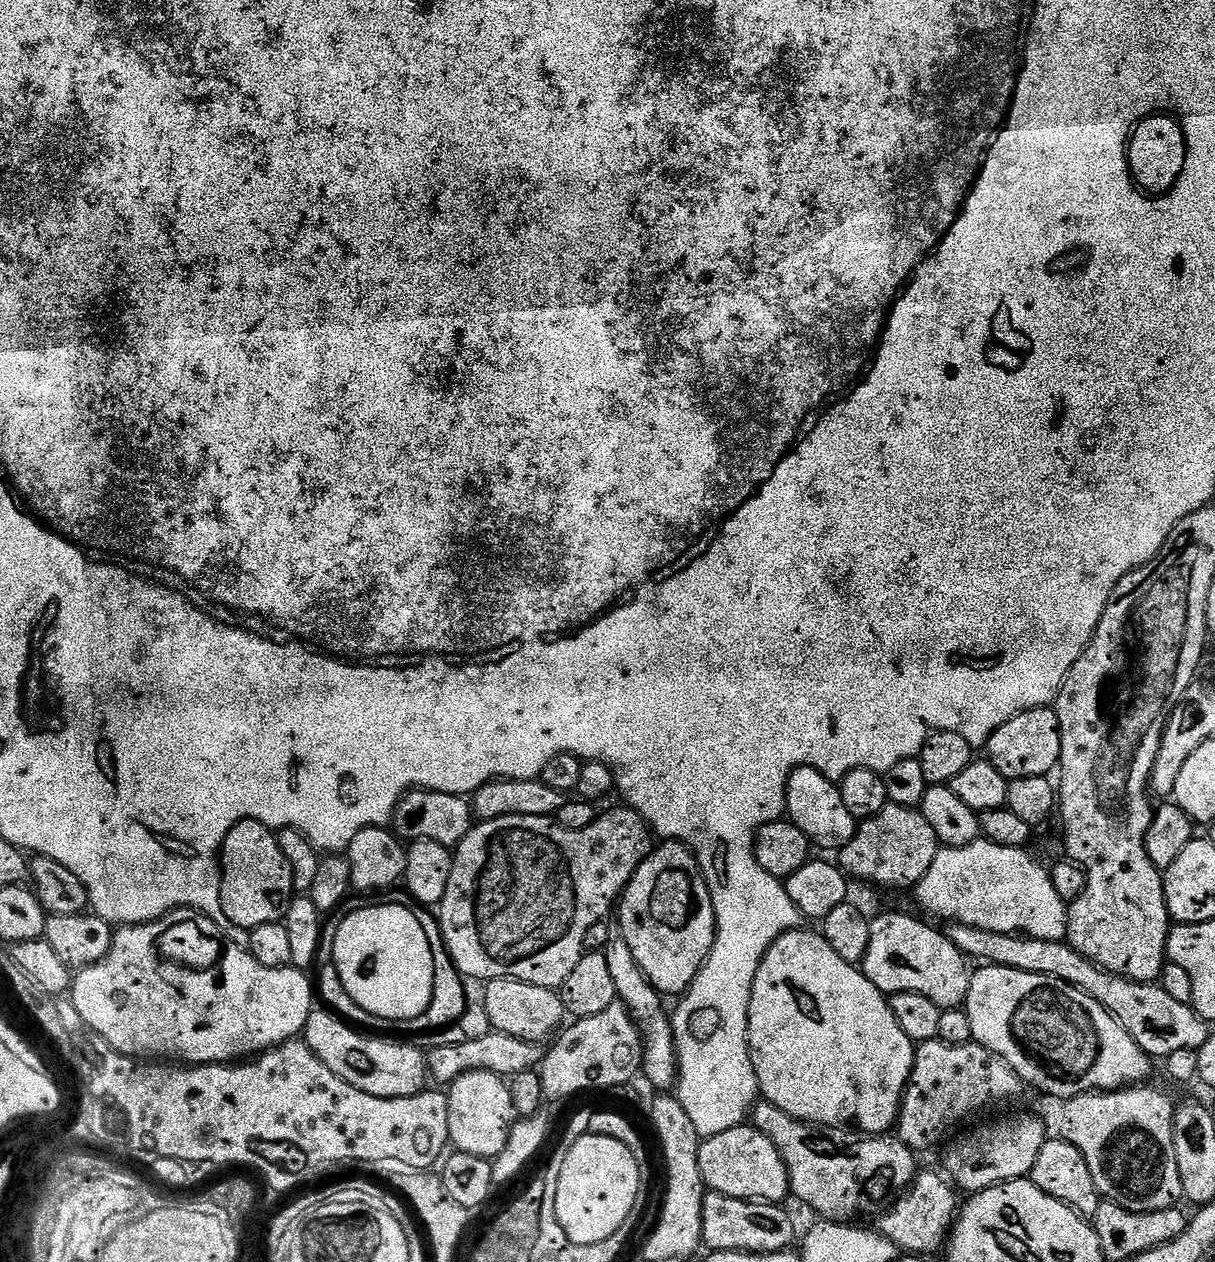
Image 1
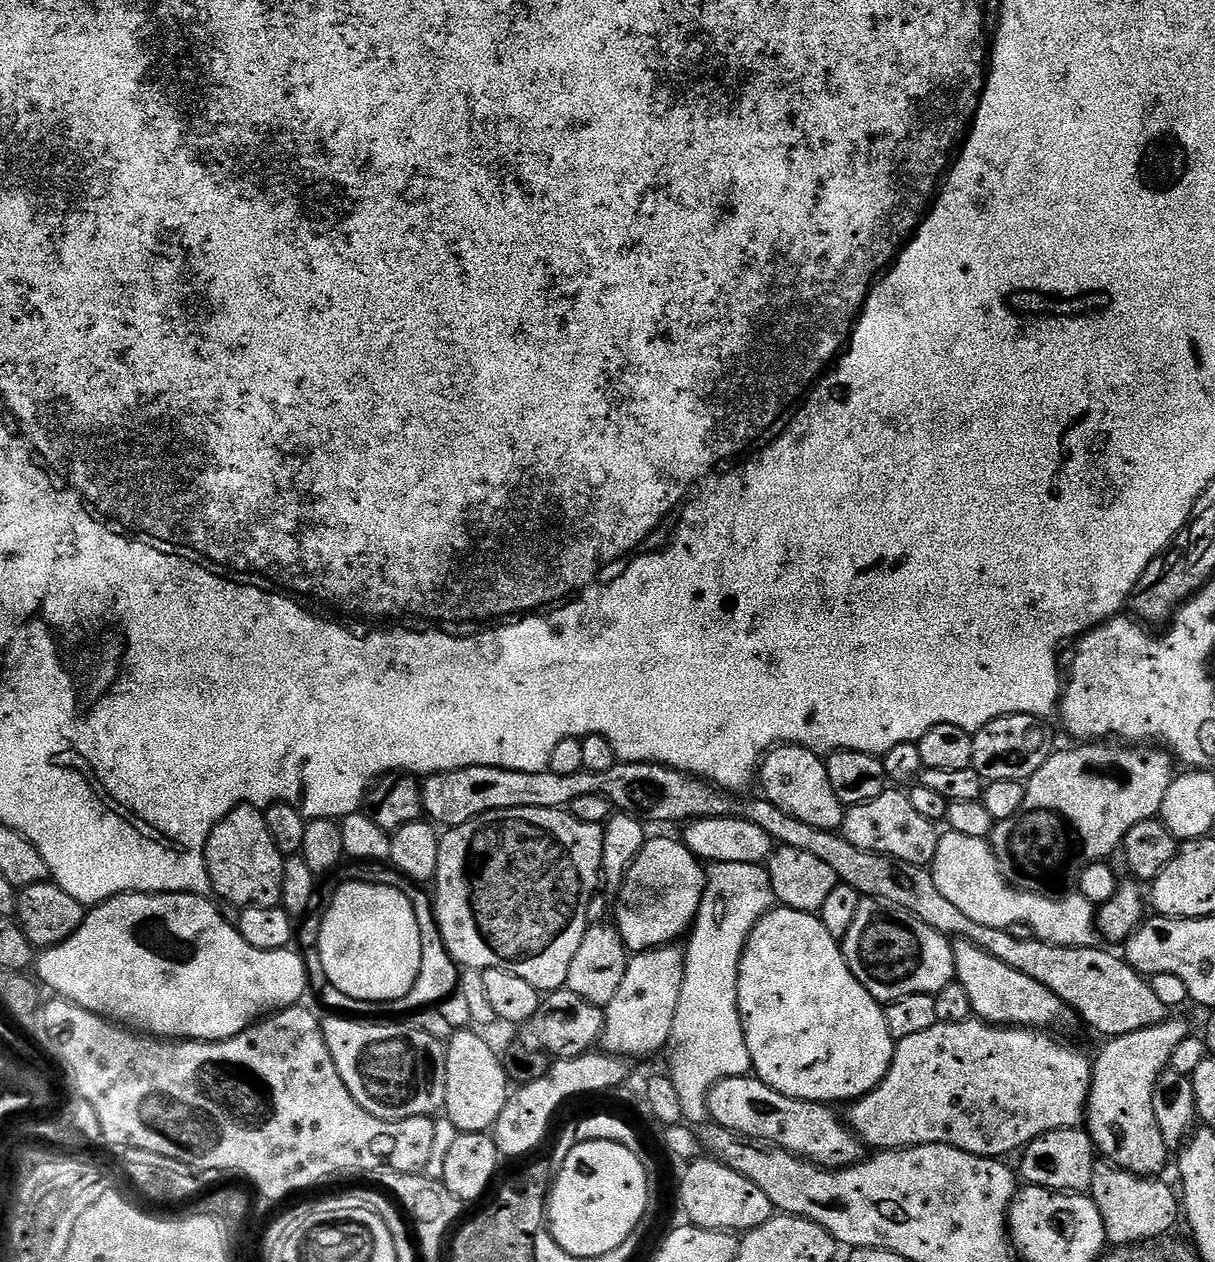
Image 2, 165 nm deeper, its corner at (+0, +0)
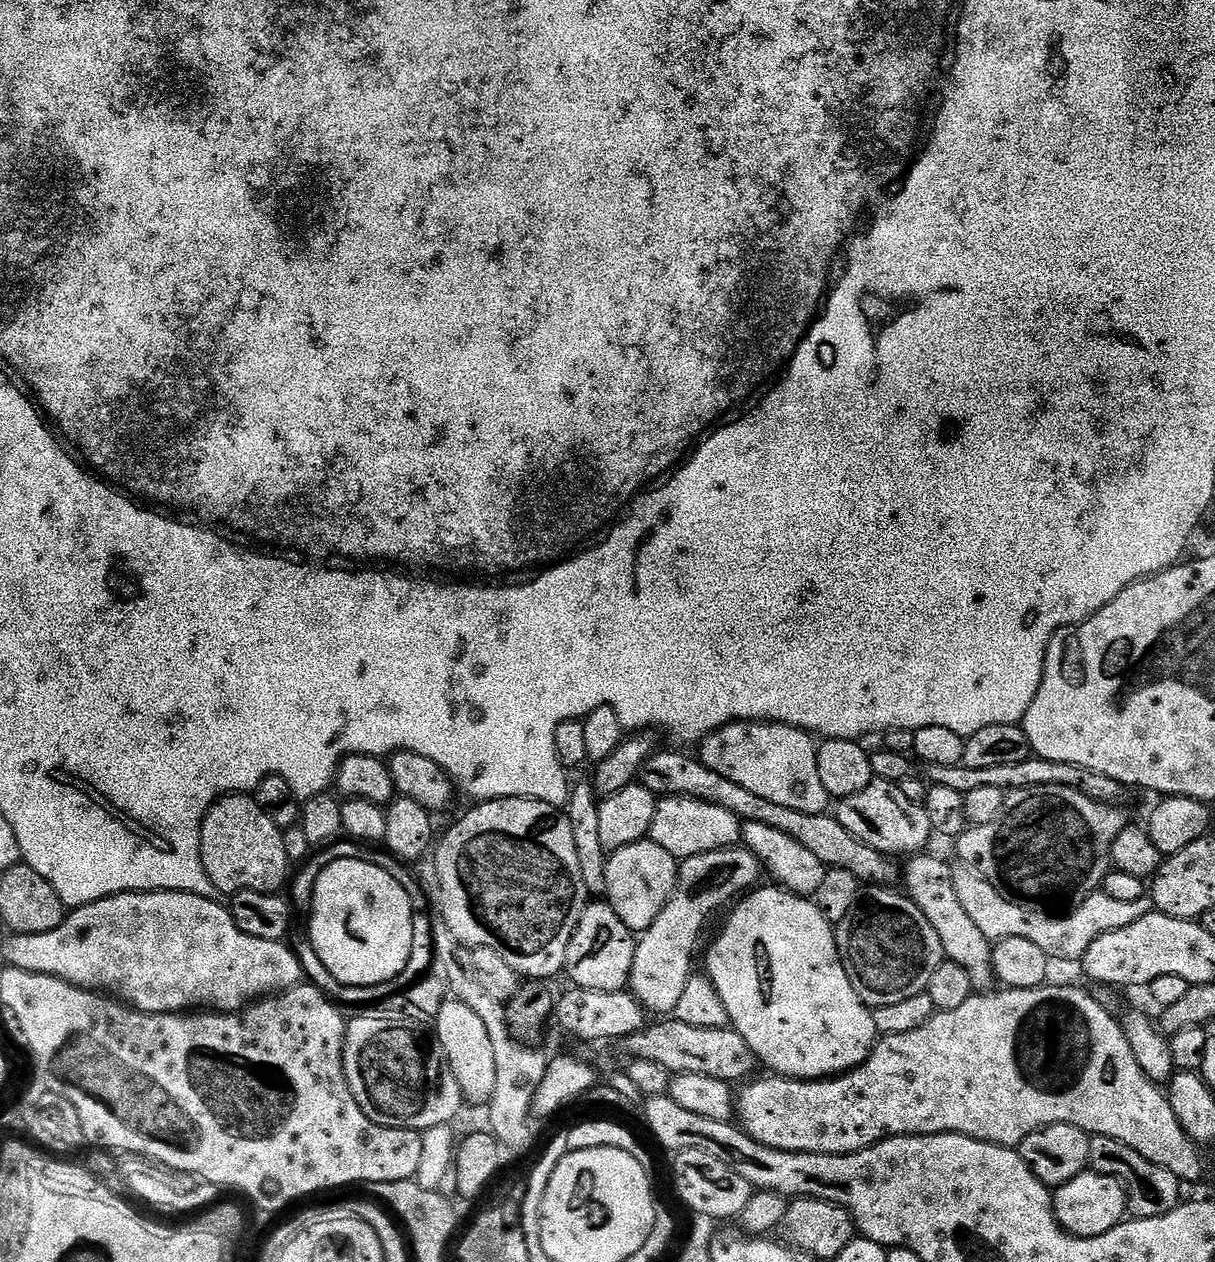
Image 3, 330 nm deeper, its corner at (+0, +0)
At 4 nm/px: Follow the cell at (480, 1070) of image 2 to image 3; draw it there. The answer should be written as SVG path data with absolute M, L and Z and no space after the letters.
M450 998L441 1006L440 1013L434 1018L434 1024L434 1039L440 1045L444 1061L454 1074L465 1101L469 1105L487 1105L494 1094L494 1078L498 1073L494 1071L494 1042L490 1042L490 1030L486 1022L482 1022L482 1018L477 1012L470 1010L470 1006L466 1006L461 1000Z

